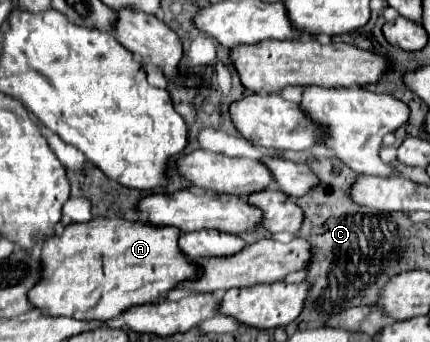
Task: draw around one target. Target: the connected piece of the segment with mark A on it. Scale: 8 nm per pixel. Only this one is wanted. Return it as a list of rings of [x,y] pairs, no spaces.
[[[91,218],[83,224],[67,224],[61,236],[49,236],[43,244],[43,280],[29,292],[29,300],[47,316],[115,318],[131,306],[157,302],[185,278],[197,276],[197,268],[179,252],[177,228],[135,224],[119,218]]]

